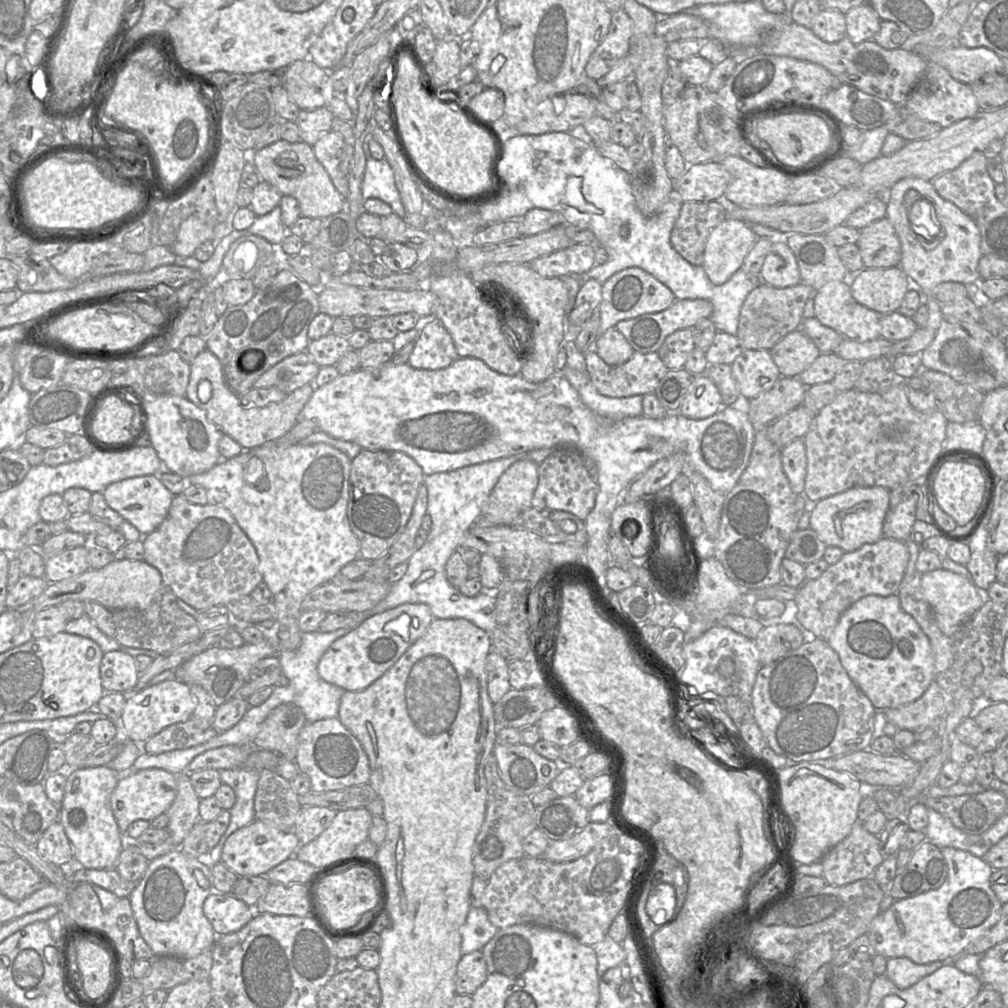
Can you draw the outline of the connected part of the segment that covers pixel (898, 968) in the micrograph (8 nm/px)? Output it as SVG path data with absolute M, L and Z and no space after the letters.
M896 957L887 960L886 976L899 989L907 989L943 967L947 962L935 961L918 965L906 957Z

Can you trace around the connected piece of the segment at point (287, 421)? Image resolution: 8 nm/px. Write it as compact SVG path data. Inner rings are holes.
M208 349L203 350L190 364L190 379L185 397L206 412L208 420L219 430L238 442L244 450L260 447L288 433L298 421L313 389L306 384L288 394L279 403L265 407L244 408L239 396L228 386L220 360Z

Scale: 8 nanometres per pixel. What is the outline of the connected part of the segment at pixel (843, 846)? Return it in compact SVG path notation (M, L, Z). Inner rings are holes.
M857 821L850 834L827 852L820 860L823 867L823 878L827 885L842 886L873 876L885 856L881 851L879 836L869 833L862 822Z

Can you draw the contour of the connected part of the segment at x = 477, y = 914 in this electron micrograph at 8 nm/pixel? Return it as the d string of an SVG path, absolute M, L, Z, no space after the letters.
M471 907L464 925L461 927L462 956L480 951L494 937L499 929L489 920L486 910Z

